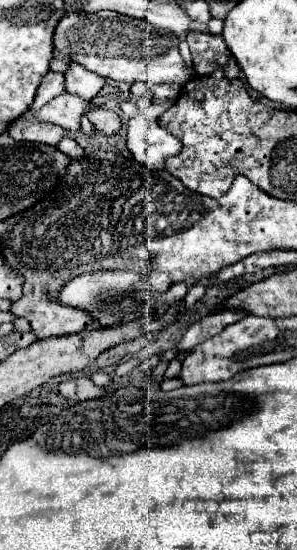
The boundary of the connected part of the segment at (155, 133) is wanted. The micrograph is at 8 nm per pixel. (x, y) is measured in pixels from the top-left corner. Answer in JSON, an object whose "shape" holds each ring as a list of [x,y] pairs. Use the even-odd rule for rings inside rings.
{"shape":[[[145,100],[141,102],[139,114],[127,122],[127,148],[137,162],[147,168],[159,168],[163,160],[181,150],[181,142],[159,126],[159,114],[169,108],[171,102]]]}

